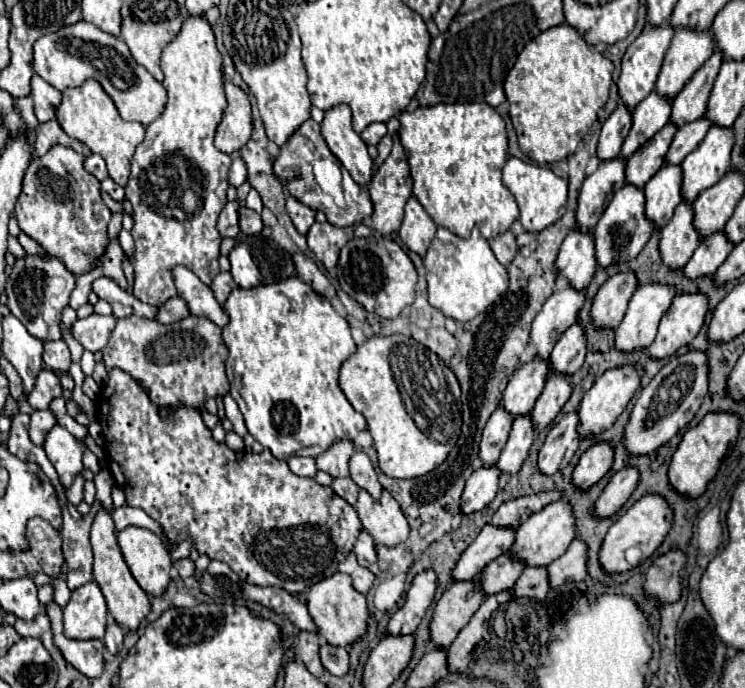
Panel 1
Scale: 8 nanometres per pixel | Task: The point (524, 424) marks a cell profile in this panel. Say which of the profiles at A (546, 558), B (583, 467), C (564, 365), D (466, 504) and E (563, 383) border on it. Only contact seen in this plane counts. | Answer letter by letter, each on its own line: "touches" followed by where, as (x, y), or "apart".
A: apart
B: apart
C: apart
D: touches (498, 470)
E: touches (532, 423)

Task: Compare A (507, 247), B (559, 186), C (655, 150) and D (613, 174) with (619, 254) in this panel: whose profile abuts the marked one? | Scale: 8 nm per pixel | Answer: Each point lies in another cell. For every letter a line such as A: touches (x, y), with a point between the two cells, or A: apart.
A: apart
B: apart
C: touches (634, 185)
D: touches (607, 206)

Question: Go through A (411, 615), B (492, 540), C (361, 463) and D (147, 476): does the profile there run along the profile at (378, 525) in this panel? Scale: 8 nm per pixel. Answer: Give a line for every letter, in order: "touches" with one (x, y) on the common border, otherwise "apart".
A: apart
B: apart
C: touches (371, 495)
D: touches (358, 516)

